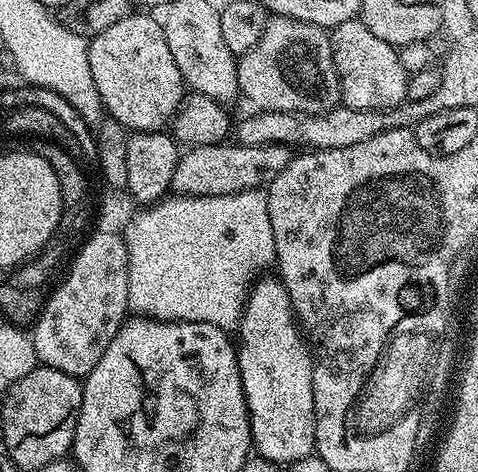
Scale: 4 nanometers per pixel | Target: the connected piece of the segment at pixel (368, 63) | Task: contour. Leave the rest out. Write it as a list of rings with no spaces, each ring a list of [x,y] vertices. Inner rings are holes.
[[[359,17],[342,21],[342,25],[331,28],[334,67],[340,78],[340,98],[343,106],[350,109],[389,111],[408,99],[409,71],[400,60],[399,50],[386,41],[374,37]]]

